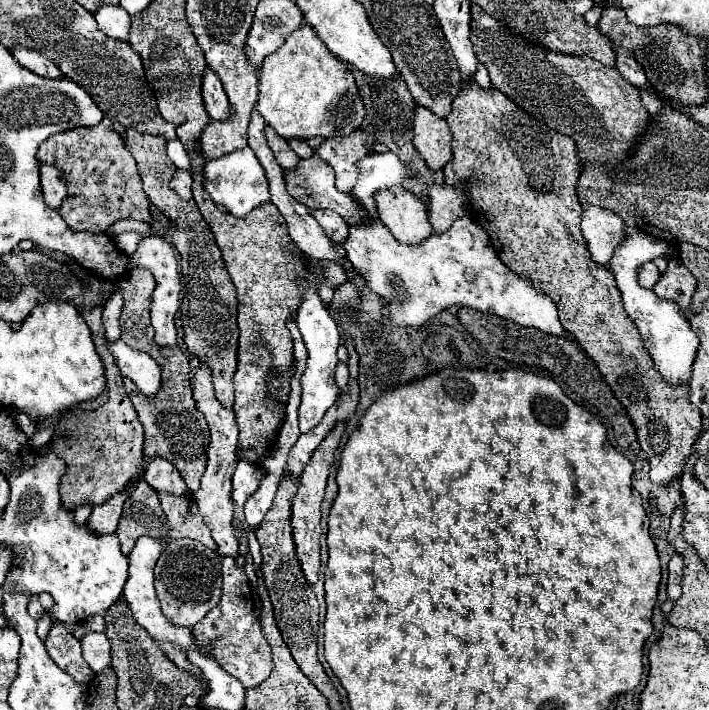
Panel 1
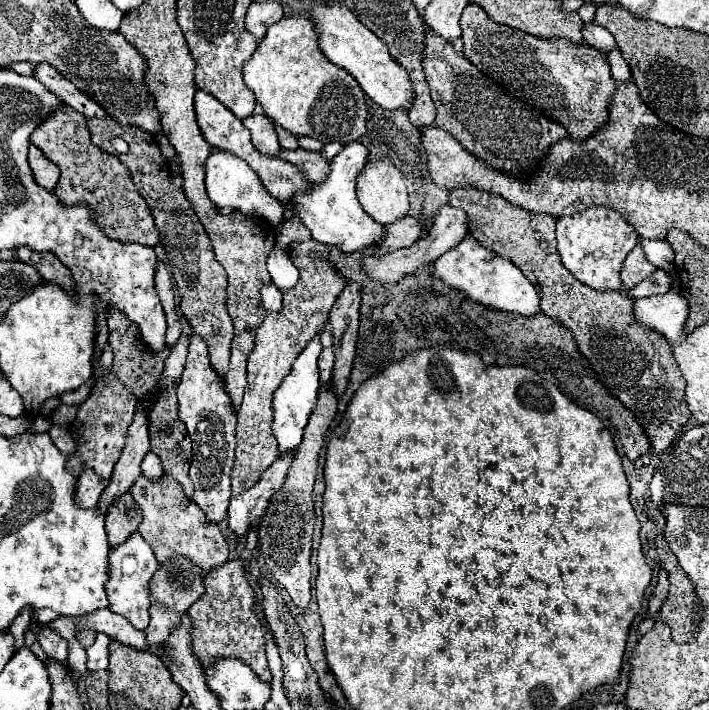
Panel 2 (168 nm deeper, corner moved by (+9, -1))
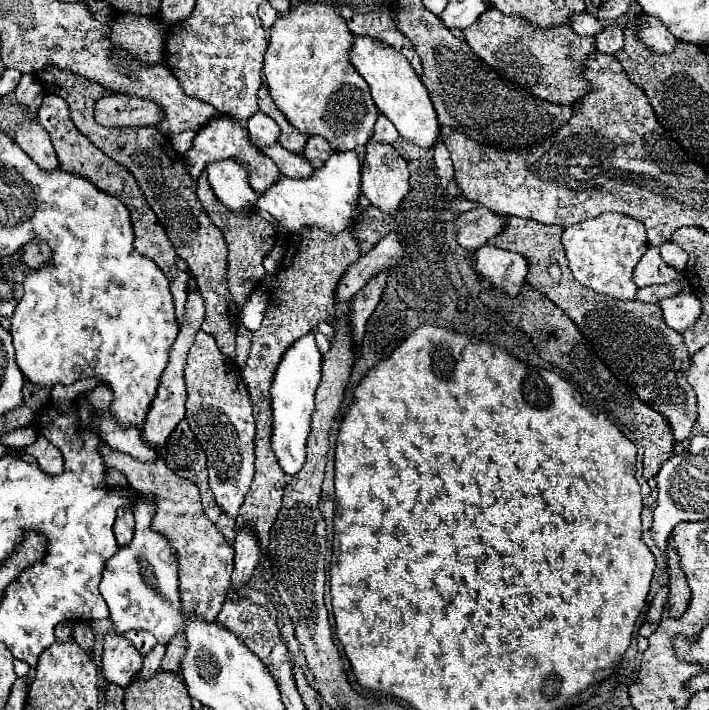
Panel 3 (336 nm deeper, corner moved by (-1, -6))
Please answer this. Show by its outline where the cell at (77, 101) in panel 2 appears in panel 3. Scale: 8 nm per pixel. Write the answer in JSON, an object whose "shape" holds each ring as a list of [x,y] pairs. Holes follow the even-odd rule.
{"shape":[[[104,96],[94,104],[94,118],[100,126],[156,126],[160,108],[142,98]]]}

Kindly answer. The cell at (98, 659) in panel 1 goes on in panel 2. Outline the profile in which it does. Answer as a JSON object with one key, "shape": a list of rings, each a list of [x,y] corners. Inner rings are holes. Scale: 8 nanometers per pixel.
{"shape":[[[98,633],[94,645],[88,651],[88,669],[98,671],[98,669],[108,669],[108,647],[112,639],[104,633]]]}

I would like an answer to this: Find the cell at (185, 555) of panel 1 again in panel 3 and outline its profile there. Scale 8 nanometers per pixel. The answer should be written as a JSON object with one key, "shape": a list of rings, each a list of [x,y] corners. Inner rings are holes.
{"shape":[[[156,644],[152,648],[152,652],[144,656],[144,666],[140,670],[142,678],[150,678],[150,676],[154,676],[160,670],[160,662],[164,658],[164,652],[166,652],[166,644]]]}

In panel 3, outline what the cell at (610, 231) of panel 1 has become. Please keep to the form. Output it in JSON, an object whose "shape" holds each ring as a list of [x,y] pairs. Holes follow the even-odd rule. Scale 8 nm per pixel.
{"shape":[[[606,212],[566,228],[562,234],[562,244],[570,262],[570,270],[580,284],[616,300],[634,300],[638,288],[632,282],[632,270],[648,250],[646,228],[642,222],[618,212]]]}

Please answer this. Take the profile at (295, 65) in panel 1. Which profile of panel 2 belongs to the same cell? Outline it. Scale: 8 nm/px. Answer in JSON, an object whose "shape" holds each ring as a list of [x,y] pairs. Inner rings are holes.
{"shape":[[[290,15],[270,25],[252,57],[244,63],[242,75],[262,111],[296,137],[308,135],[324,145],[332,141],[346,145],[366,133],[366,95],[346,69],[324,57],[310,17]]]}

